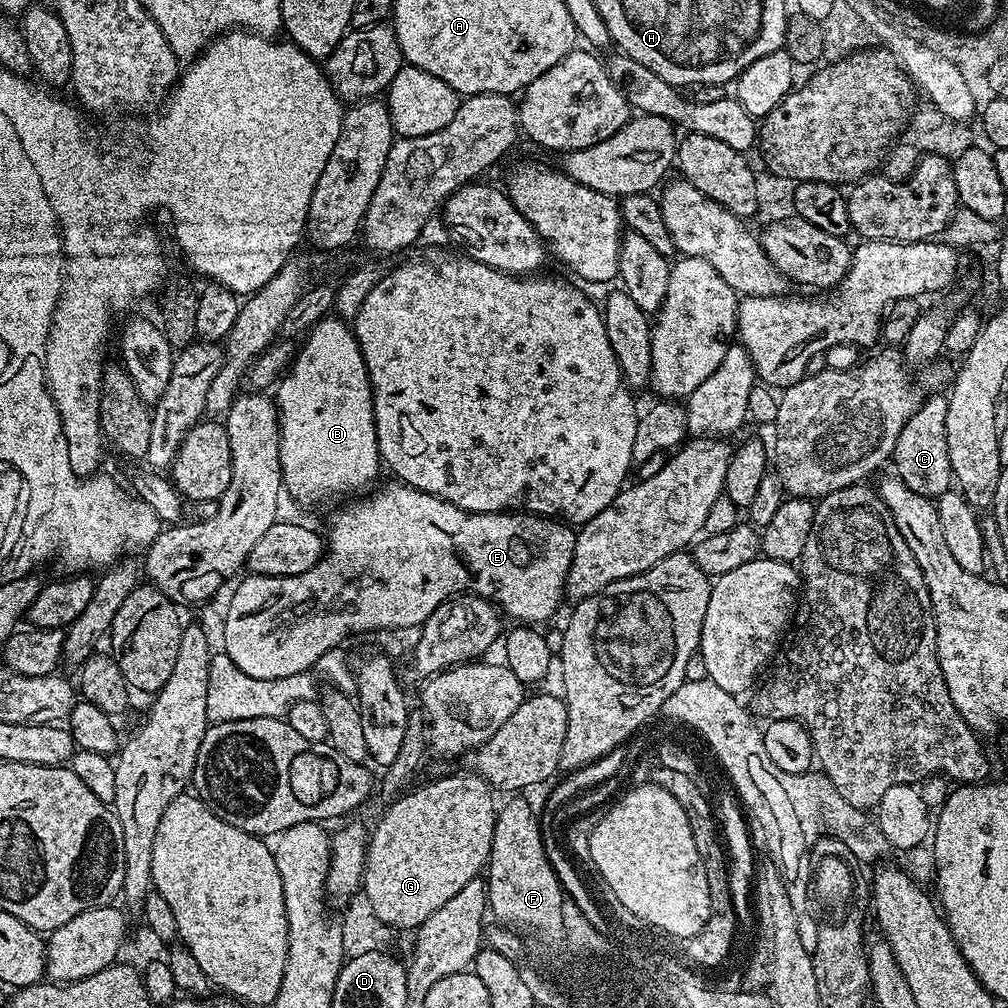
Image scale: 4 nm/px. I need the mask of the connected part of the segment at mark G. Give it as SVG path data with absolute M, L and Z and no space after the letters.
M471 770L457 776L432 780L421 788L405 791L387 805L384 817L367 837L367 868L364 870L362 893L369 899L379 923L392 928L419 928L438 906L450 902L466 882L477 879L485 871L494 838L494 822L498 811L494 789Z

